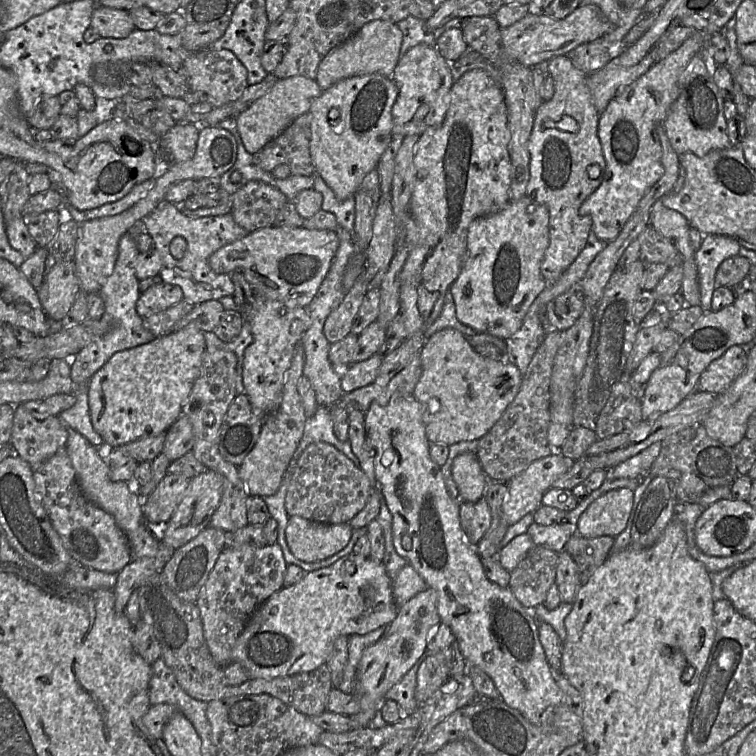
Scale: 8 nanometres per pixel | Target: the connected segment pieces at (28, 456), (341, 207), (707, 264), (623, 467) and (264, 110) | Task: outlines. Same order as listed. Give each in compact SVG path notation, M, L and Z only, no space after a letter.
M22 404L15 405L10 446L13 449L13 453L28 462L33 471L43 465L61 448L66 447L67 440L67 427L60 421L58 416L37 420Z
M315 173L313 174L313 177L313 189L321 193L323 196L321 209L334 214L338 225L348 232L353 233L355 220L354 196L348 197L344 200L338 200L332 189L326 184L320 175Z
M704 235L701 246L695 252L702 309L711 311L715 276L719 265L727 258L740 253L736 237Z
M662 441L654 442L637 455L607 470L605 479L639 479L639 477L644 477L649 472L653 462L660 453L661 442Z
M294 76L278 79L273 87L235 118L245 149L254 155L278 137L296 118L309 111L311 100L320 96L322 89L314 79Z

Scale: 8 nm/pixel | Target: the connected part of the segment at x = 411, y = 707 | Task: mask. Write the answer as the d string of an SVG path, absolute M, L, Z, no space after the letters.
M426 650L401 680L393 685L385 694L385 699L392 699L400 705L403 715L413 713L420 706L414 695L417 685L417 672L429 654Z

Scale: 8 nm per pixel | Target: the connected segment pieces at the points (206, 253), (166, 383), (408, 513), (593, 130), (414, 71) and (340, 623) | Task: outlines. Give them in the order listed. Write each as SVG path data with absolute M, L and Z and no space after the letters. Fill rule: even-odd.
M163 201L144 217L142 222L145 231L153 239L154 248L162 259L163 267L159 274L162 282L181 287L183 300L200 304L209 300L219 300L225 296L233 296L235 288L231 276L214 272L208 263L209 257L218 249L249 233L234 221L231 213L192 218L184 215L181 205ZM178 236L187 241L187 250L182 259L175 259L170 253L170 243Z
M187 326L168 335L156 337L149 343L115 353L88 381L88 404L91 422L95 431L103 438L106 448L116 448L141 438L165 433L182 414L182 408L192 391L193 384L201 374L202 356L206 350L204 332L195 326Z
M395 392L391 396L388 404L385 406L381 406L376 402L372 402L370 404L364 414L364 425L366 438L375 452L374 468L378 489L380 490L381 495L385 498L386 504L392 514L393 541L397 553L414 567L419 575L425 580L428 587L436 590L438 596L438 614L441 622L448 625L456 636L460 650L469 664L469 667L478 667L489 675L499 692L500 699L509 707L518 710L529 722L538 726L549 724L555 708L563 700L563 692L556 682L555 673L549 665L544 648L541 644L538 631L538 620L531 610L525 608L516 599L509 587L500 587L486 577L482 560L476 551L476 547L471 546L465 539L464 532L460 524L460 501L454 500L450 496L441 472L441 467L437 465L430 456L430 443L425 433L421 404L416 400L413 394Z
M555 56L549 61L549 74L554 79L555 93L551 100L544 101L535 113L532 133L528 143L530 154L530 180L527 196L549 209L550 243L540 264L541 274L547 283L557 281L563 272L576 259L587 243L592 230L592 217L582 216L579 209L582 203L593 194L603 181L606 161L598 136L597 111L590 89L587 85L588 75L577 69L569 56Z
M418 44L402 55L392 73L398 96L392 107L392 136L421 135L427 129L440 126L446 116L450 91L454 84L451 63L435 46Z
M351 553L328 567L306 572L299 582L282 587L262 603L239 635L232 650L232 662L240 663L250 679L272 679L310 672L327 662L338 637L364 635L381 626L390 625L397 612L392 580L384 563Z

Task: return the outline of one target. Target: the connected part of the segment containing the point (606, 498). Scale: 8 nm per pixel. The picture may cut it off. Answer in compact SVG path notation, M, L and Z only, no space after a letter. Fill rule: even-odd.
M628 488L608 491L580 515L577 534L585 538L617 537L627 526L634 492Z

